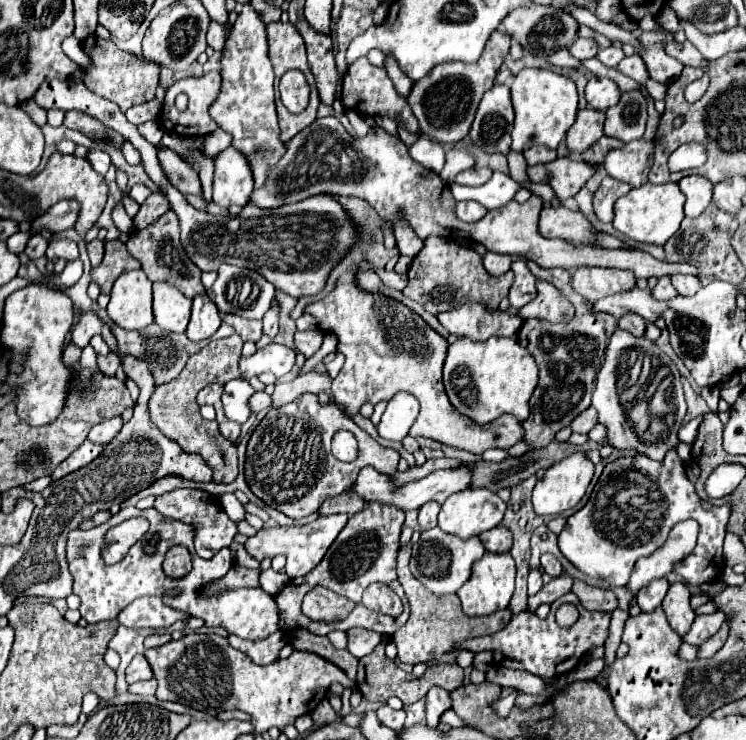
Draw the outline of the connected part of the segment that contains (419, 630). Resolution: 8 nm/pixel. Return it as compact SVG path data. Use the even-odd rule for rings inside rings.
M412 542L404 544L398 552L398 580L404 588L404 594L410 600L410 620L404 624L396 634L394 634L394 644L398 646L398 660L404 664L418 664L418 662L434 662L440 656L454 652L454 642L462 642L466 638L476 638L476 636L486 636L486 634L496 634L500 632L510 620L512 620L512 610L498 610L490 616L478 616L470 618L462 612L460 600L456 594L444 594L444 596L434 596L422 582L418 582L412 572L408 570L408 560L410 560L410 548ZM458 608L458 614L456 614Z

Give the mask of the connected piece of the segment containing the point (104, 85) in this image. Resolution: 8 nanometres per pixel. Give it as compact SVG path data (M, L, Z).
M88 36L86 40L82 40L82 50L90 56L90 66L86 70L84 84L94 94L116 102L124 112L134 104L144 104L154 98L160 80L160 64L146 60L144 56L124 52L112 40L104 40L100 36Z

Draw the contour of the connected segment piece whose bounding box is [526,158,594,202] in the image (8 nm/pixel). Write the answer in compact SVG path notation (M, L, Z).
M556 158L554 162L528 166L526 174L532 182L542 182L542 184L552 186L556 198L560 202L564 202L578 194L578 190L594 174L594 166L590 166L582 160L576 162L570 158Z

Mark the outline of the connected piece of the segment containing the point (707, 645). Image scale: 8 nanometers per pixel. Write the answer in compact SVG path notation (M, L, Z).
M724 622L722 628L712 638L708 638L704 644L698 646L698 658L710 658L710 656L714 656L722 648L722 644L726 642L726 636L728 636L728 624Z

